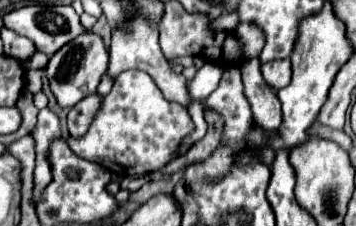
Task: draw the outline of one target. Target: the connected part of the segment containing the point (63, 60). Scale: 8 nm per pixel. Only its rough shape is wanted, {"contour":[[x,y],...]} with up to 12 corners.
{"contour":[[82,33],[46,65],[60,107],[96,93],[108,47]]}

